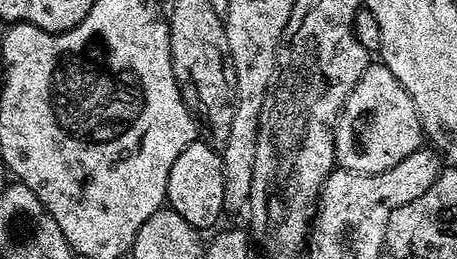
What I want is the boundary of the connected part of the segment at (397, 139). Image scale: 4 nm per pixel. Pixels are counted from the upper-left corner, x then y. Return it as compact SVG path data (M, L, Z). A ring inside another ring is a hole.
M381 62L367 64L364 74L356 82L356 86L348 94L342 112L338 116L338 124L334 127L334 159L338 168L347 168L349 172L383 172L408 158L418 148L423 147L424 133L418 117L418 110L408 90Z

